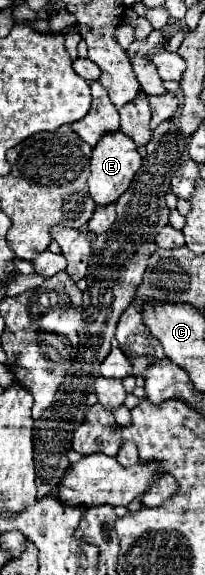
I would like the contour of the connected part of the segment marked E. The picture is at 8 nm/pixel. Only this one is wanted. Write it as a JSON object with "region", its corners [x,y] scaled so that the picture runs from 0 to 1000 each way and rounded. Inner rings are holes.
{"region":[[[590,228],[512,231],[512,238],[493,238],[473,256],[454,256],[454,270],[444,270],[444,304],[434,304],[424,318],[434,318],[434,336],[444,336],[454,350],[473,357],[561,353],[620,332],[620,325],[639,322],[678,290],[688,290],[688,270],[678,270],[649,242]]]}

